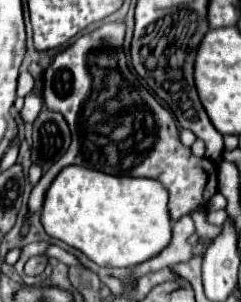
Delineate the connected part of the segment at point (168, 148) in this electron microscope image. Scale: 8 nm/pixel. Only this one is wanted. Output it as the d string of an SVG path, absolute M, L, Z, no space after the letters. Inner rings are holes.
M104 24L98 30L80 36L72 46L68 46L64 52L60 52L54 62L46 68L42 76L44 92L46 92L46 106L50 110L58 110L64 114L70 130L72 130L72 148L56 160L51 168L42 176L28 198L28 214L34 214L42 208L46 190L58 176L58 172L66 166L80 164L84 168L100 170L114 176L142 176L142 178L154 178L160 180L166 190L170 192L170 216L172 220L178 220L184 214L200 212L208 208L210 198L218 192L218 168L216 162L210 158L196 158L188 146L180 142L180 130L176 126L174 116L170 110L166 110L158 100L146 90L138 88L136 76L128 70L126 56L122 50L124 42L124 24Z

